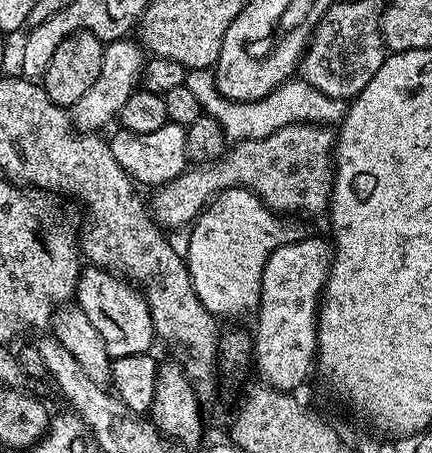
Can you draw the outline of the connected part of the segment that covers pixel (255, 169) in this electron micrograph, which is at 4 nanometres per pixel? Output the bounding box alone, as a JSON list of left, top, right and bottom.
[152,124,336,229]

